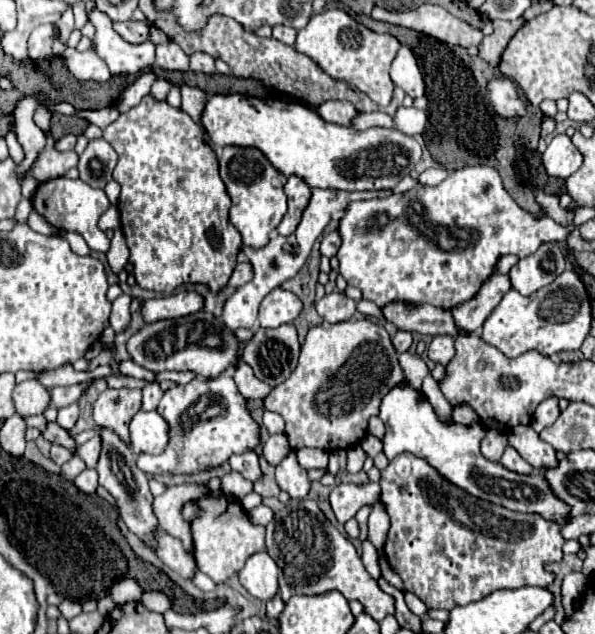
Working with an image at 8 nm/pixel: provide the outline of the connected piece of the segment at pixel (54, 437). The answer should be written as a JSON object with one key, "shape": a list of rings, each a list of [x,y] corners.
{"shape":[[[47,423],[45,431],[43,431],[43,437],[51,443],[57,443],[57,445],[63,445],[63,447],[69,447],[71,451],[75,451],[75,441],[71,439],[69,431],[59,427],[57,423]]]}

